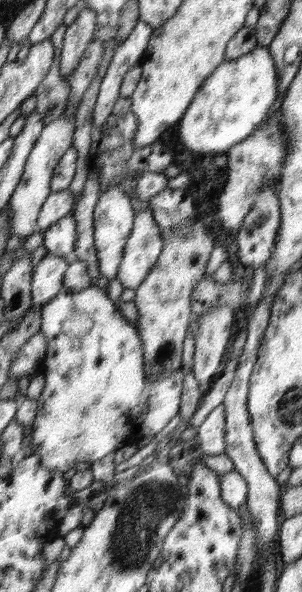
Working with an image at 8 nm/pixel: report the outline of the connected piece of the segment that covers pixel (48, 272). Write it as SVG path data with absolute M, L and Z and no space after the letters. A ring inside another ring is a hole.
M47 254L32 275L32 303L47 303L62 288L65 270L69 267L65 256Z

